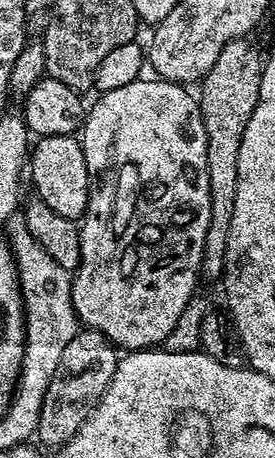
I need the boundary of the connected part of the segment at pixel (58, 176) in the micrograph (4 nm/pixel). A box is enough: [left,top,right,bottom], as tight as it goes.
[29,134,93,219]

